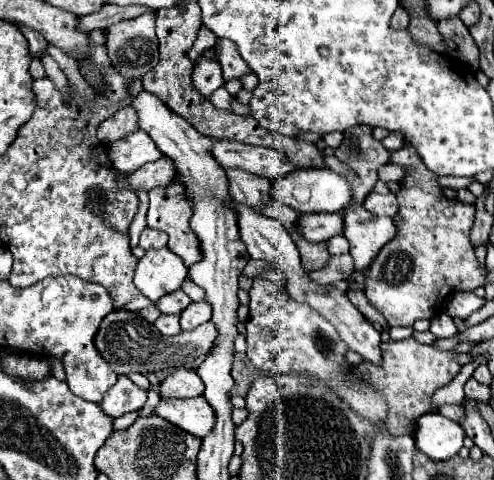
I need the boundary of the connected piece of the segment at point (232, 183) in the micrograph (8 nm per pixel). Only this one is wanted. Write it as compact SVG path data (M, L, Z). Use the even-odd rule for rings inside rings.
M229 168L227 180L229 180L229 194L239 204L259 208L263 204L273 202L273 196L269 196L271 182L267 178L255 176L241 168Z

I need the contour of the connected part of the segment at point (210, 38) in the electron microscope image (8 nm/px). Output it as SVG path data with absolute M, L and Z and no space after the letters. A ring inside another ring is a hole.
M201 26L196 41L192 48L187 52L189 59L195 63L203 51L212 47L216 42L217 37L205 26Z

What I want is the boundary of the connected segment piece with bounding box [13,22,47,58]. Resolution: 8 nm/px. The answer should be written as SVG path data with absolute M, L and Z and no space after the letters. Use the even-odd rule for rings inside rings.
M13 22L21 32L23 32L23 36L27 38L27 42L29 42L29 50L31 50L31 54L37 58L39 54L45 54L47 52L47 40L39 34L39 32L33 32L33 28L29 28L29 26L25 26L25 24L17 24L17 22Z

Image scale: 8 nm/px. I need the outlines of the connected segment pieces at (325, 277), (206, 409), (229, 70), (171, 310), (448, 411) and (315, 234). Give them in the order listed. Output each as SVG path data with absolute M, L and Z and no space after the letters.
M351 254L333 256L321 270L309 272L309 278L317 284L335 284L339 280L347 280L353 274L353 258Z
M203 396L193 400L161 400L155 414L197 438L205 438L215 426L215 410Z
M219 38L217 40L217 54L221 56L219 64L223 68L223 78L227 80L241 80L243 76L247 76L251 70L245 64L245 60L241 58L241 54L237 52L237 46L231 40Z
M175 290L171 292L169 296L163 296L159 302L157 302L157 308L163 312L163 314L181 314L183 308L187 308L189 304L189 296L183 292L183 290Z
M447 404L447 406L441 406L439 412L441 412L443 416L447 416L447 418L455 420L455 422L465 420L465 408L463 408L463 406L449 406L449 404Z
M301 214L297 230L307 242L325 242L343 232L341 214Z

